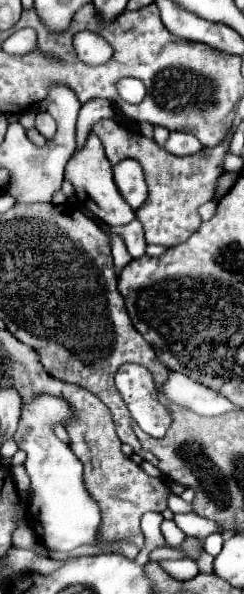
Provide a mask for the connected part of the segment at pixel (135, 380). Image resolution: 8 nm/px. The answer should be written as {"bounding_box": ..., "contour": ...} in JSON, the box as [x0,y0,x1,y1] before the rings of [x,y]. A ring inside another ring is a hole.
{"bounding_box":[115,364,171,438],"contour":[[[123,364],[115,374],[115,386],[137,426],[153,438],[163,438],[171,424],[171,412],[159,404],[149,370],[139,364]]]}

